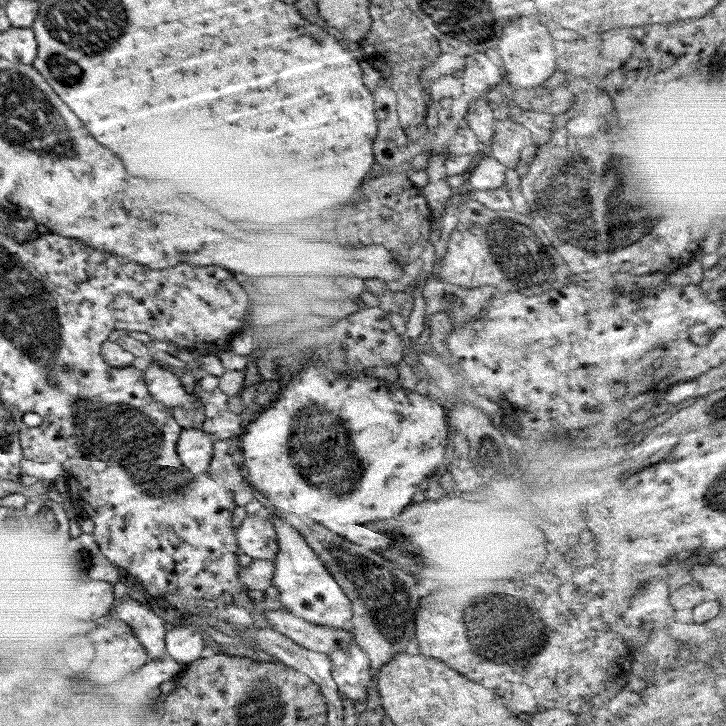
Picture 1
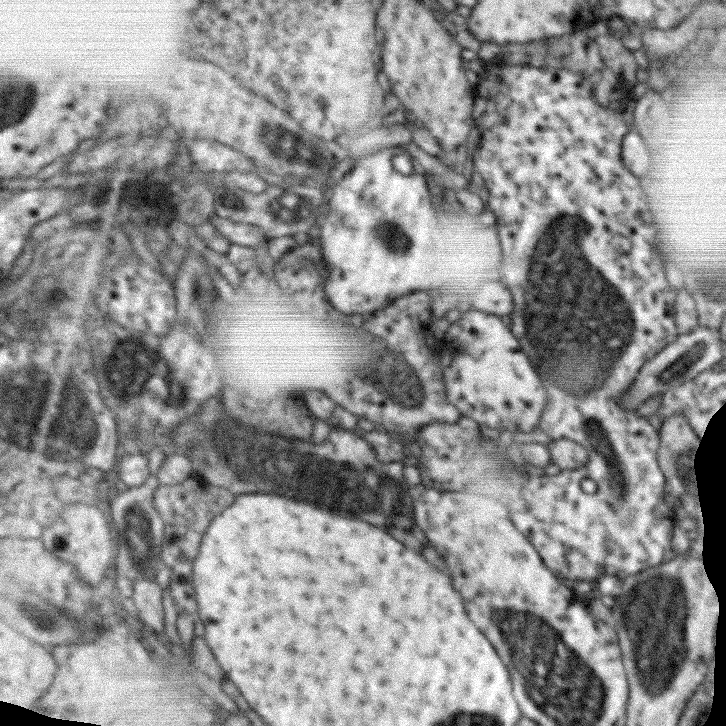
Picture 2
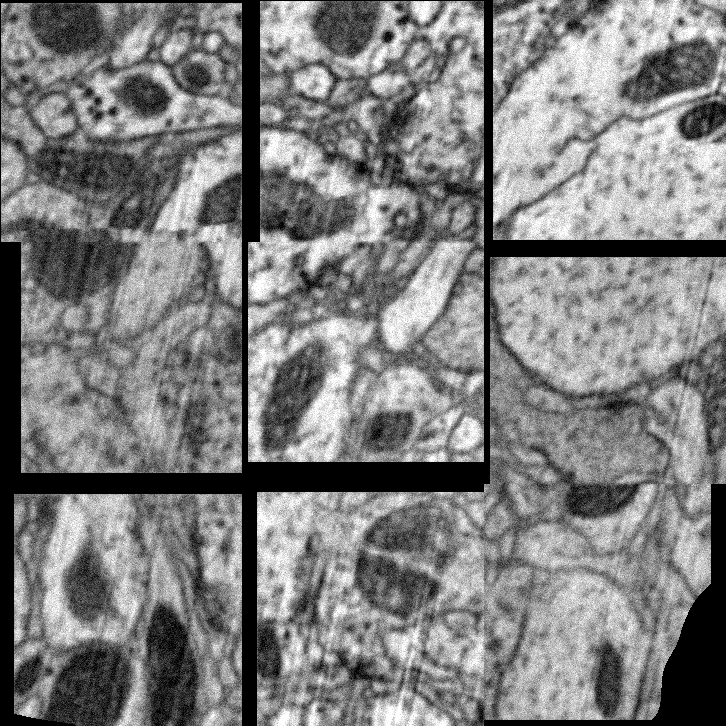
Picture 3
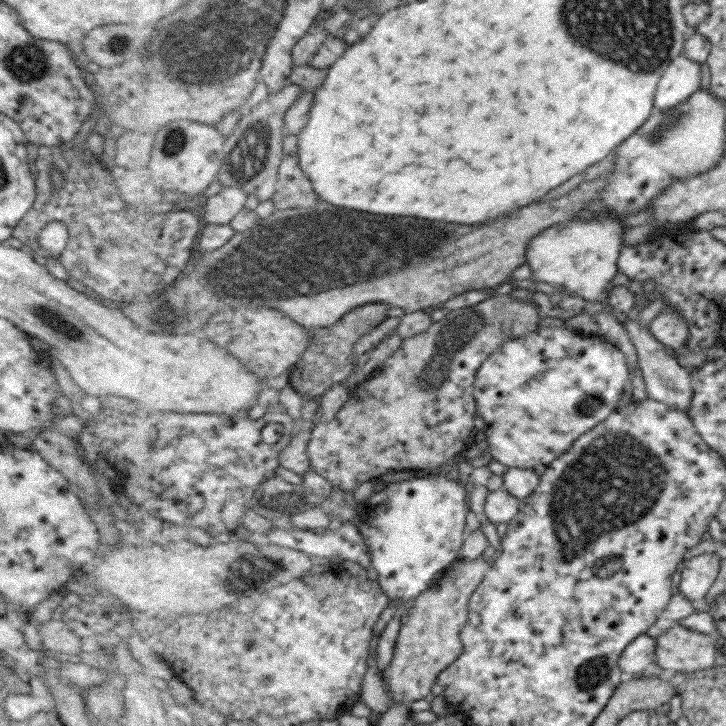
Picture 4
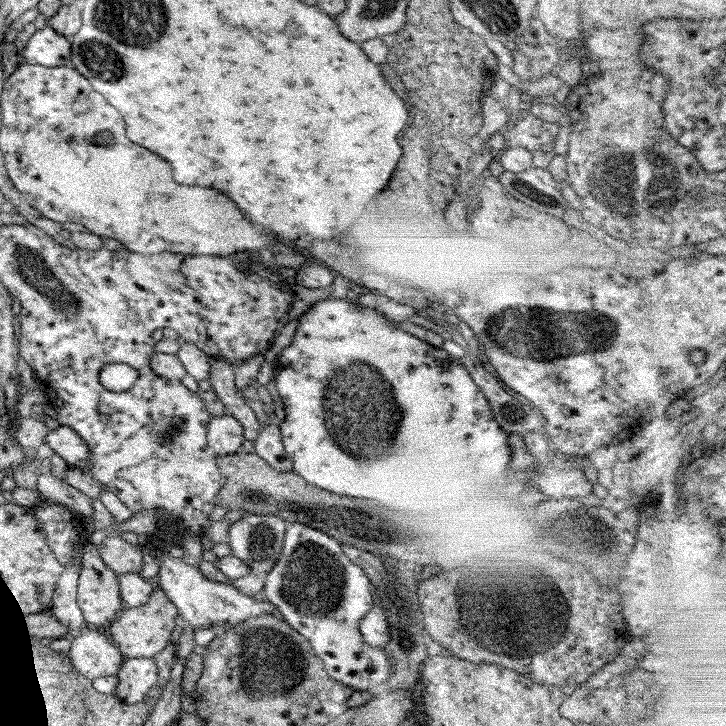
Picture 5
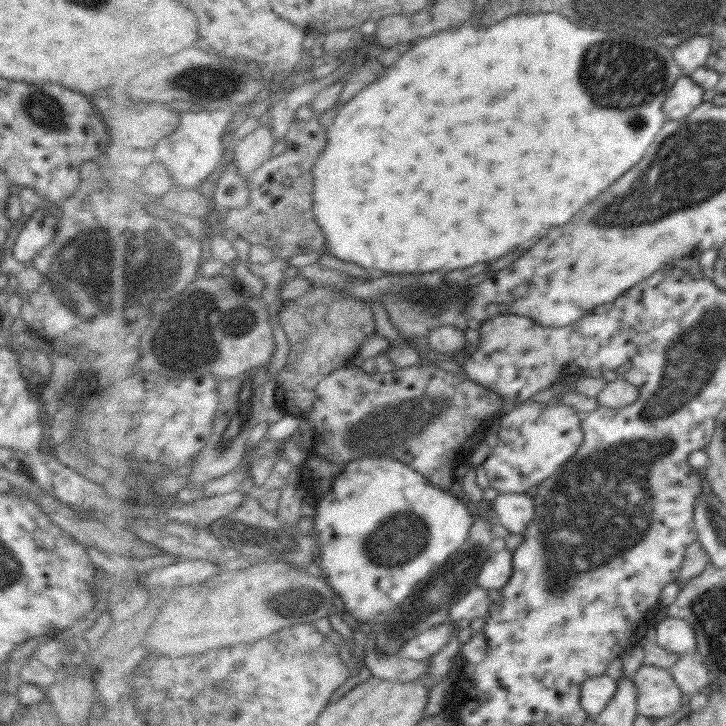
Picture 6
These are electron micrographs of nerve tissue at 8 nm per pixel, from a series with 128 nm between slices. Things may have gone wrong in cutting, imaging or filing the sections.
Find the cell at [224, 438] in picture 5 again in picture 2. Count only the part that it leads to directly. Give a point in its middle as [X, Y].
[493, 298]

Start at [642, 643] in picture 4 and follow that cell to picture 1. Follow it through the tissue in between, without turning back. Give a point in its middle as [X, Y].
[183, 644]

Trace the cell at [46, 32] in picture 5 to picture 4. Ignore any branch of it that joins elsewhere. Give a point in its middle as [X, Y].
[681, 79]

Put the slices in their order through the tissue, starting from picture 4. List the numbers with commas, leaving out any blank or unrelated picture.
4, 2, 6, 1, 3, 5

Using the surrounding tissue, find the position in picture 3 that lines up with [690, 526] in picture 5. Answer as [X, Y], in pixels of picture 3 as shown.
[78, 440]

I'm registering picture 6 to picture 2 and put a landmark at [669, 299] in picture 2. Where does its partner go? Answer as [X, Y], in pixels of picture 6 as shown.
[677, 567]

